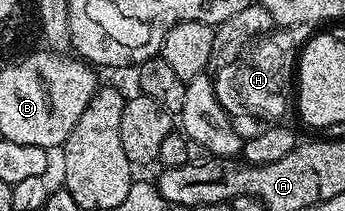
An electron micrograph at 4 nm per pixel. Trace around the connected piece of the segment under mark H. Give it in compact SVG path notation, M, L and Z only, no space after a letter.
M272 19L267 27L263 27L263 30L256 31L250 41L244 42L236 55L228 59L228 63L209 63L209 65L216 65L215 69L210 71L215 96L218 97L219 104L226 109L229 115L252 115L262 118L267 123L276 123L284 119L286 112L291 112L294 99L293 79L298 65L298 43L292 40L292 35L291 30L279 26Z

